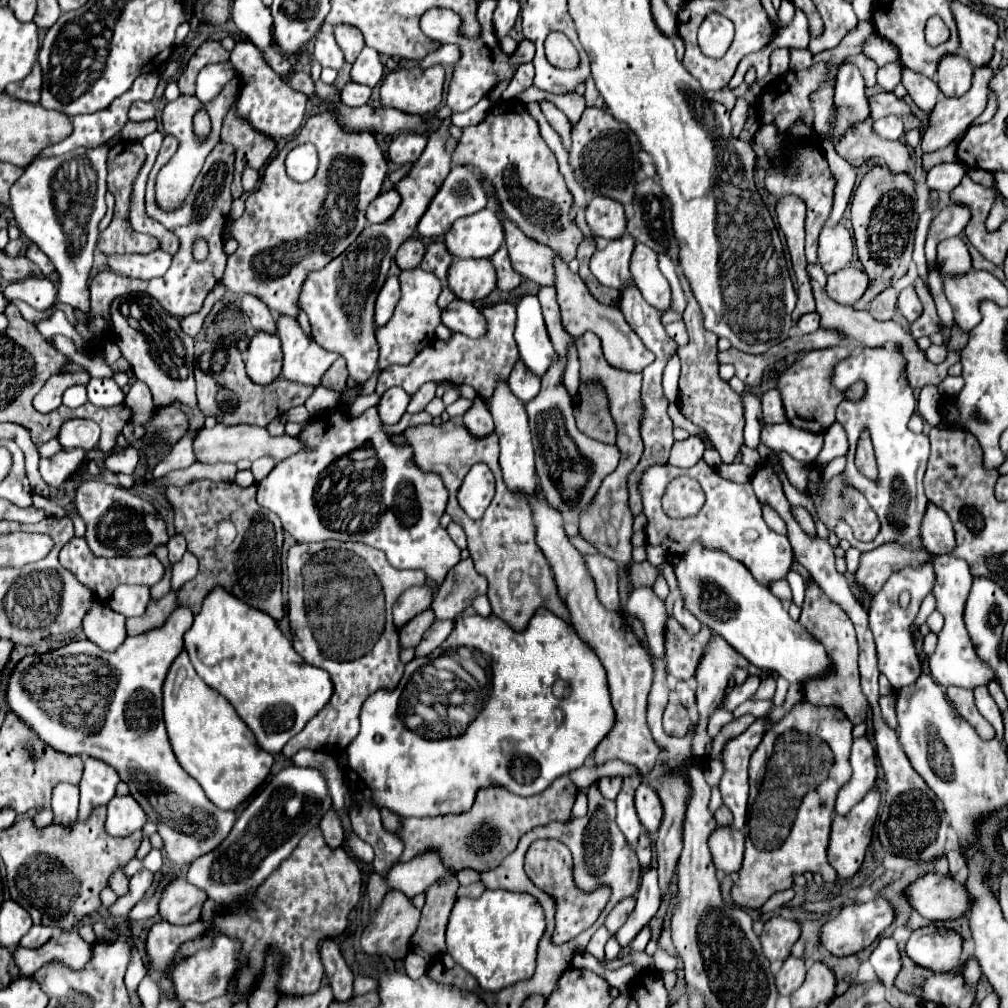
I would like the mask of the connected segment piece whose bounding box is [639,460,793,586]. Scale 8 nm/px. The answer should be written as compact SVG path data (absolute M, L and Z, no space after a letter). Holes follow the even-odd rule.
M701 460L693 468L687 468L687 470L679 470L669 464L647 466L639 480L639 494L643 498L643 514L647 516L647 526L645 526L647 544L651 546L659 544L669 554L673 552L683 554L693 542L701 542L701 546L707 550L723 550L733 560L739 560L753 574L753 578L757 578L765 586L769 586L775 580L785 578L787 572L791 570L791 564L793 564L791 544L785 536L773 530L769 532L761 516L759 500L755 498L755 492L751 490L751 484L749 484L749 492L741 494L741 484L721 478L717 470L713 470ZM681 474L695 478L701 484L707 500L697 516L673 520L661 508L661 496L663 496L665 484L669 484L673 478Z

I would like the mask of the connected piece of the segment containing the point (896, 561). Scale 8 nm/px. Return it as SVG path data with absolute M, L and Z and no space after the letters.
M881 546L865 552L861 554L861 562L855 572L855 586L873 596L881 590L883 582L899 570L899 566L907 566L907 562L923 562L927 556L929 554L925 550L903 550L903 546Z

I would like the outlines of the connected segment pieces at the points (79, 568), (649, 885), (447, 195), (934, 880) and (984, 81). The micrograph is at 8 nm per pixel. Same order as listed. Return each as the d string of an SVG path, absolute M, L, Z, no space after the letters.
M73 538L59 554L59 562L75 574L75 578L85 584L99 600L107 602L113 594L113 590L121 584L141 584L141 586L153 586L157 584L163 574L165 568L163 564L155 558L155 556L147 556L147 558L95 558L95 554L91 554L87 542L83 538Z
M649 868L641 878L641 886L637 892L637 906L635 906L633 914L629 916L625 926L619 928L615 934L621 948L627 948L631 944L631 940L639 934L639 930L643 930L647 926L647 922L655 916L659 904L661 904L661 894L659 894L657 870Z
M453 166L447 180L443 182L441 190L435 194L435 198L431 200L427 212L423 214L419 226L417 226L417 232L421 236L427 236L427 238L433 238L433 236L443 236L457 218L461 216L469 216L469 214L475 214L479 210L483 210L487 204L487 196L485 196L485 190L477 178L477 174L473 172L473 168L469 166Z
M925 874L923 878L915 880L913 884L909 884L905 888L905 898L911 904L911 908L915 912L919 912L923 918L933 920L933 922L941 922L941 920L951 920L951 918L959 918L963 914L967 914L967 906L971 906L971 896L967 894L965 886L955 882L953 878L939 878L935 874Z
M989 66L985 68L975 68L975 76L973 76L973 86L969 88L967 94L959 96L959 98L941 98L935 106L935 110L931 112L929 116L929 128L927 132L923 134L921 138L921 148L923 152L935 152L939 148L945 148L949 146L951 142L957 142L961 138L961 134L969 128L969 124L985 110L987 106L987 86L989 86L989 80L991 80L993 72Z

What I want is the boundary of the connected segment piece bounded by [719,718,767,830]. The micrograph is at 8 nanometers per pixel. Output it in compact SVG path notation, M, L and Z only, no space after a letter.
M757 718L741 736L727 742L721 762L725 764L725 774L719 782L723 804L735 808L735 828L741 830L747 821L747 804L749 798L749 758L759 746L765 734L767 722Z

